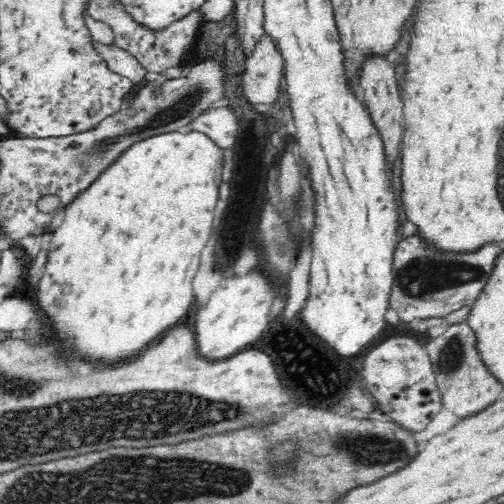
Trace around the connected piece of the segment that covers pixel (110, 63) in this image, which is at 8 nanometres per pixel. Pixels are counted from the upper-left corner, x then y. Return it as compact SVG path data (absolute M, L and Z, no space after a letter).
M91 40L91 47L98 53L98 56L105 62L110 72L123 76L133 83L139 83L144 80L146 71L132 58L128 52L118 48L114 43L105 45Z

